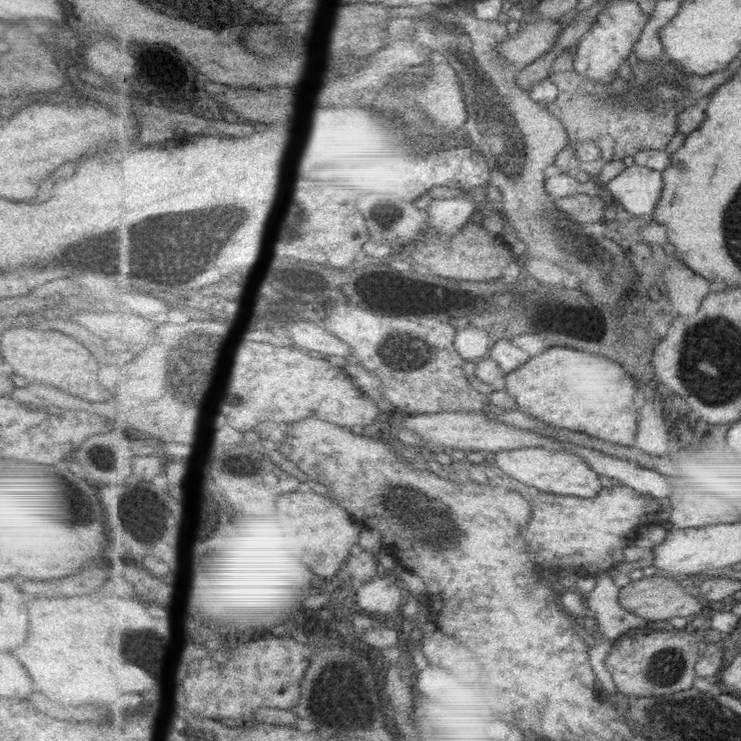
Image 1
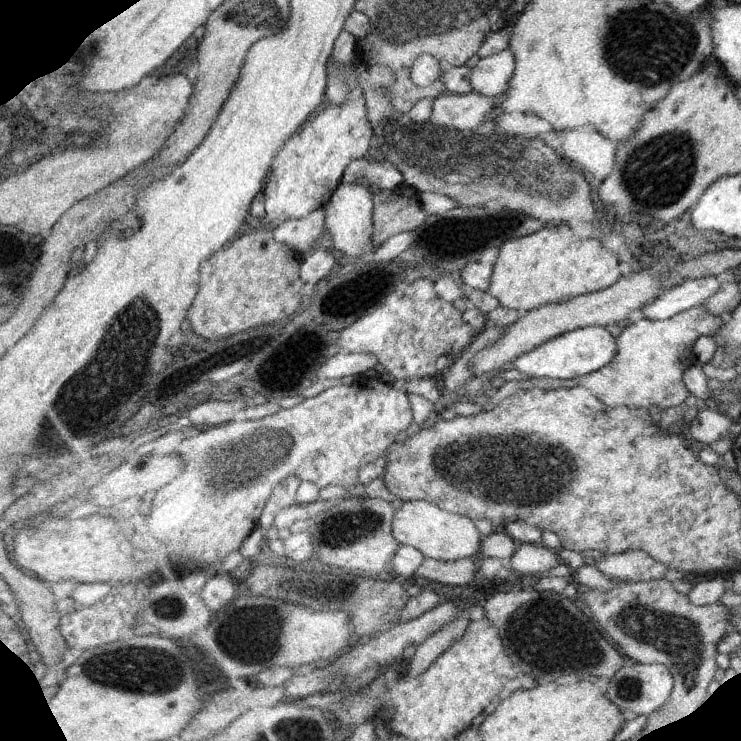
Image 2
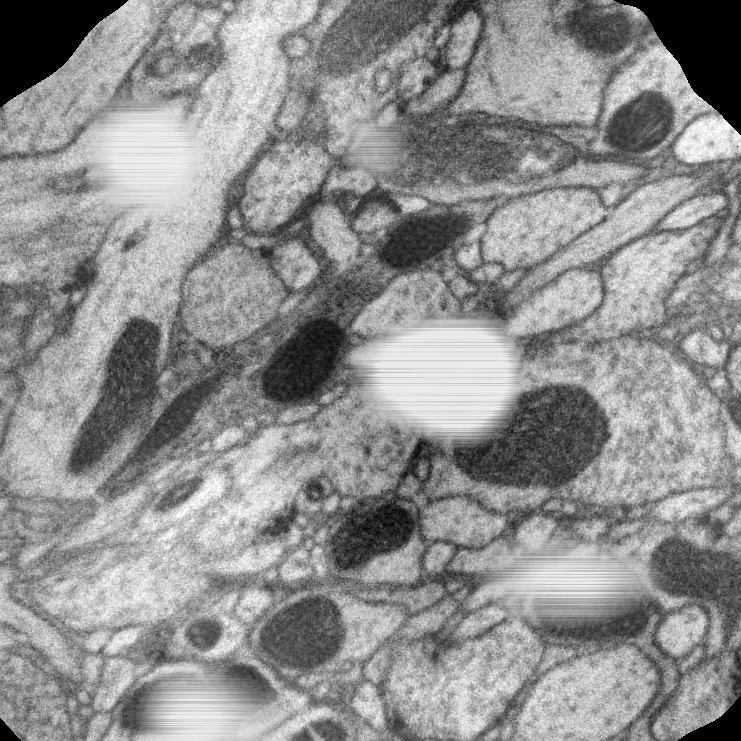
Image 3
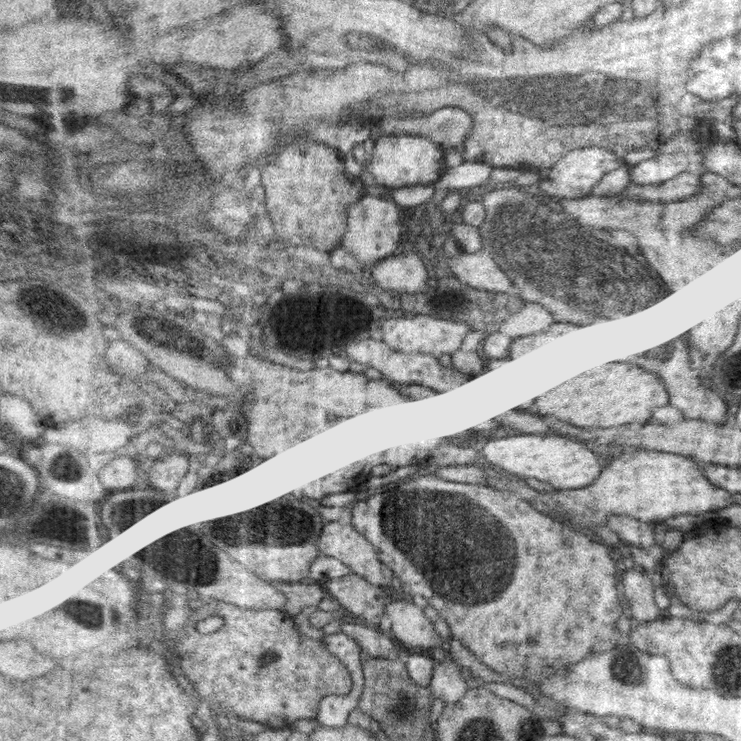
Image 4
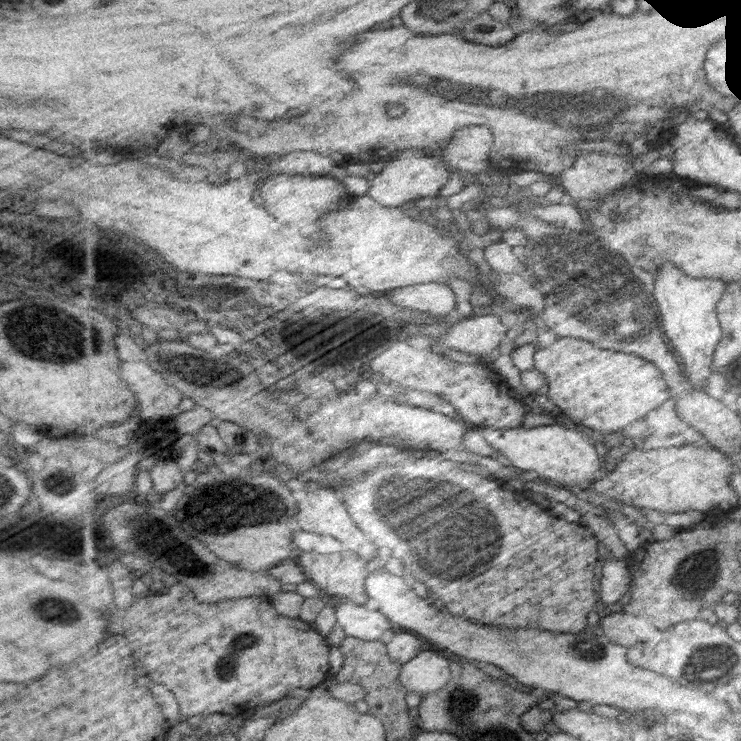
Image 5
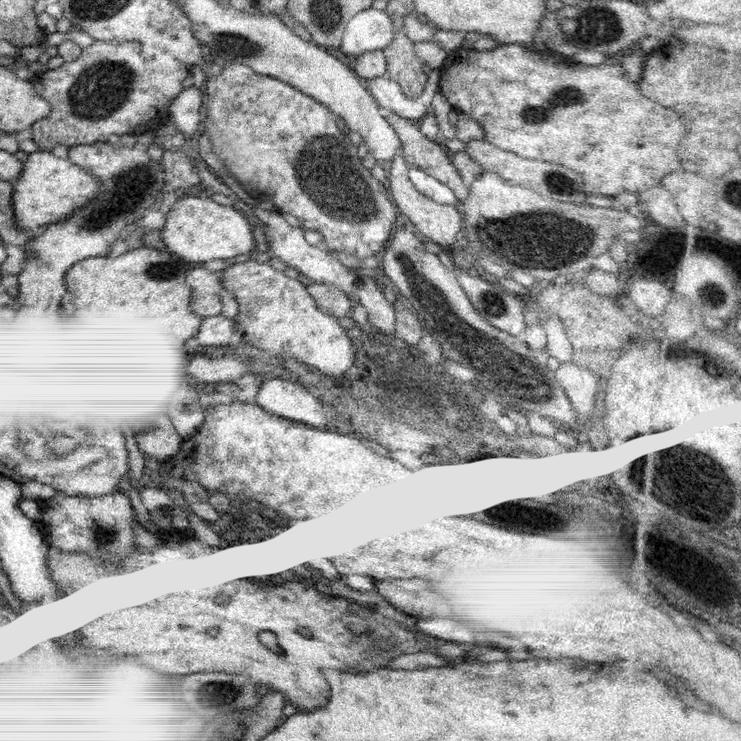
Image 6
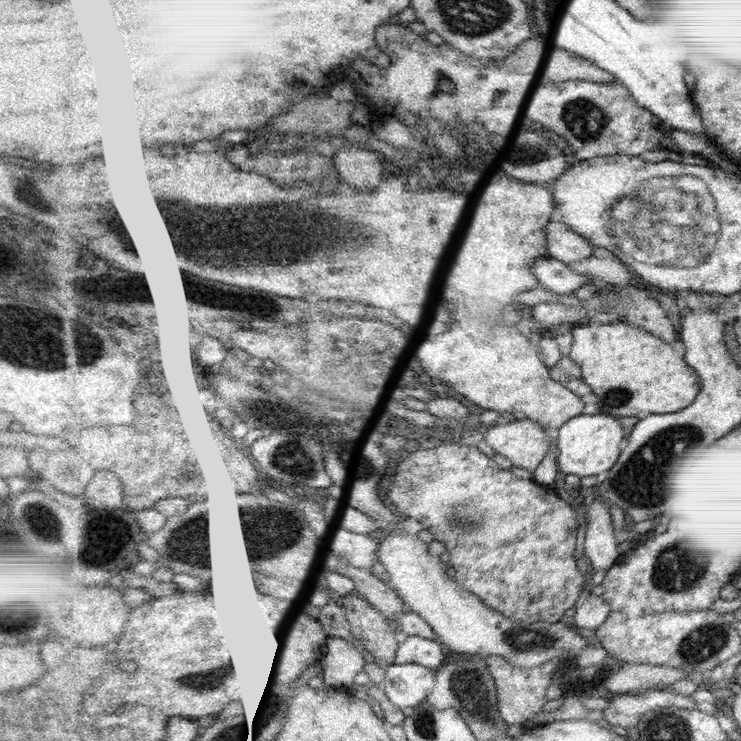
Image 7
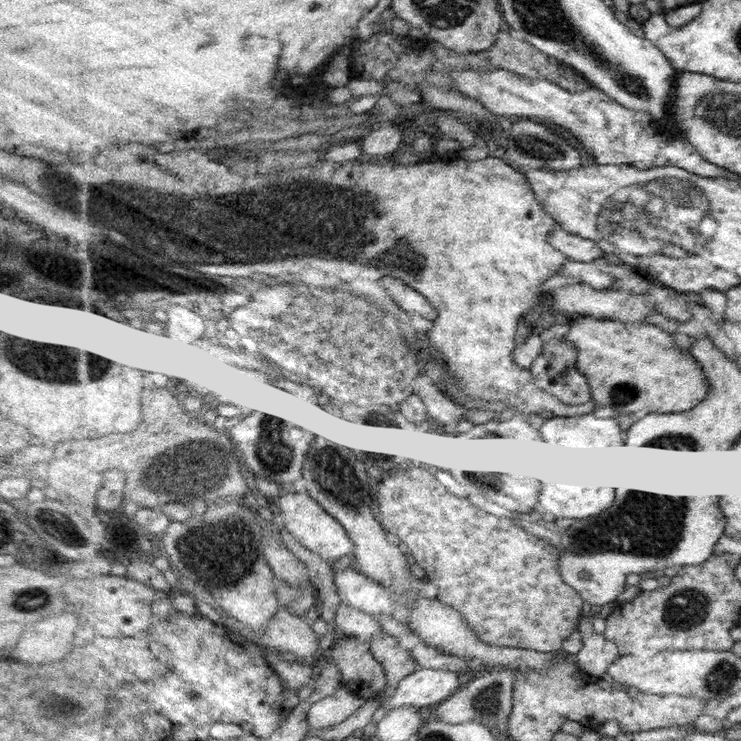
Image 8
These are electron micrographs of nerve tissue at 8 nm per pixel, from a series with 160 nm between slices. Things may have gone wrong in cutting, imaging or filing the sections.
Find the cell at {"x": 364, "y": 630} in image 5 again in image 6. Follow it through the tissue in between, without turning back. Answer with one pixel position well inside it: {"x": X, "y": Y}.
{"x": 385, "y": 92}

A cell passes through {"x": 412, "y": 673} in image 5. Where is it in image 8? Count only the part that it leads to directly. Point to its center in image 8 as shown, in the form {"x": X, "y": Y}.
{"x": 398, "y": 725}

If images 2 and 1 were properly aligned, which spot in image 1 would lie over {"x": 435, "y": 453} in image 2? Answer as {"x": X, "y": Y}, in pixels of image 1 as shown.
{"x": 367, "y": 467}

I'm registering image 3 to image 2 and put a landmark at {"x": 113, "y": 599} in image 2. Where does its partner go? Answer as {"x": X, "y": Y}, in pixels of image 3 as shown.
{"x": 145, "y": 634}

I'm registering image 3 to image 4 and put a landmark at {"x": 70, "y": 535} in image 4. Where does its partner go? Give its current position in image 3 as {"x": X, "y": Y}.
{"x": 254, "y": 694}

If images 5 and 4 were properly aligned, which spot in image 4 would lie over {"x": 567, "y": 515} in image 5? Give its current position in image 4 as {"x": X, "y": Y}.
{"x": 572, "y": 519}

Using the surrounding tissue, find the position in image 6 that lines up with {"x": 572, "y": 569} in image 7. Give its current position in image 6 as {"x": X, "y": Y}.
{"x": 223, "y": 110}

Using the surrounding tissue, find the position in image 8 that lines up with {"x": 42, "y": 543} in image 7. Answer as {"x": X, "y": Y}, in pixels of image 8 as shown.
{"x": 59, "y": 540}

